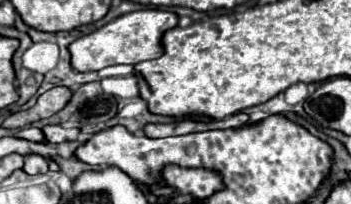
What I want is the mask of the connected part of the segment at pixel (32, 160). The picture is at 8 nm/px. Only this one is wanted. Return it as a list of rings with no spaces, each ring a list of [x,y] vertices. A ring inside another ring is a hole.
[[[27,155],[27,157],[25,157],[25,167],[23,167],[23,171],[29,173],[29,175],[47,173],[47,171],[49,171],[47,159],[41,157],[41,155]]]

